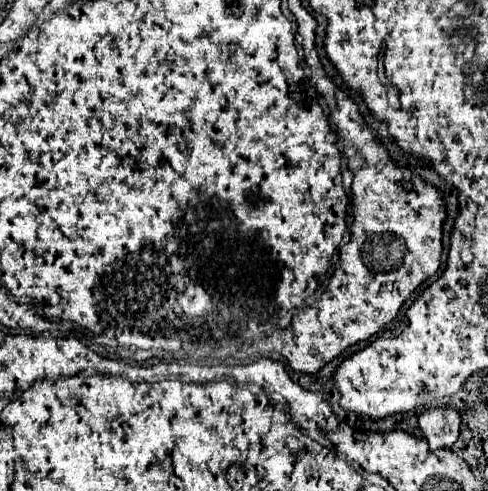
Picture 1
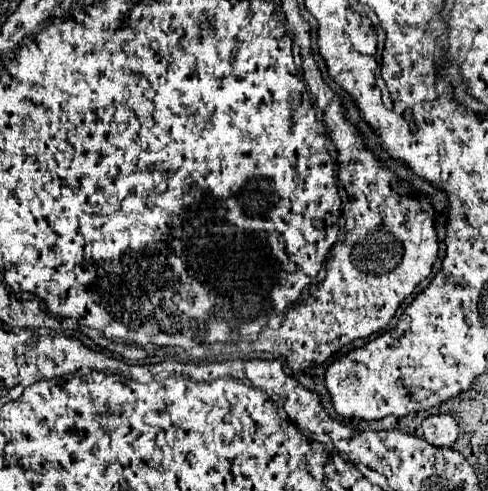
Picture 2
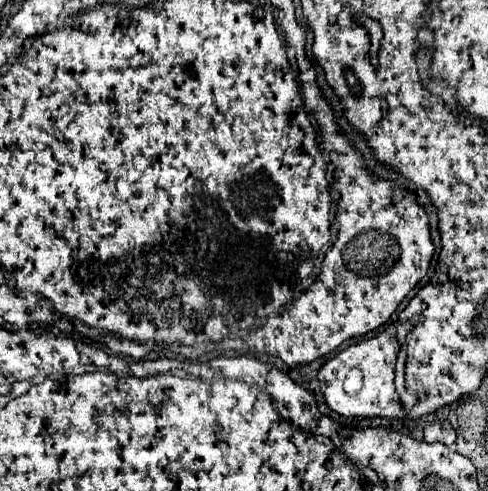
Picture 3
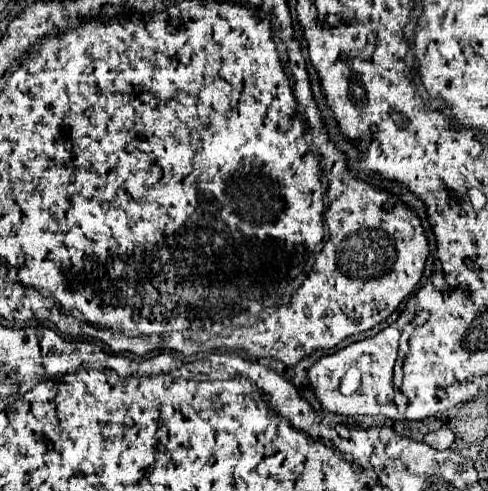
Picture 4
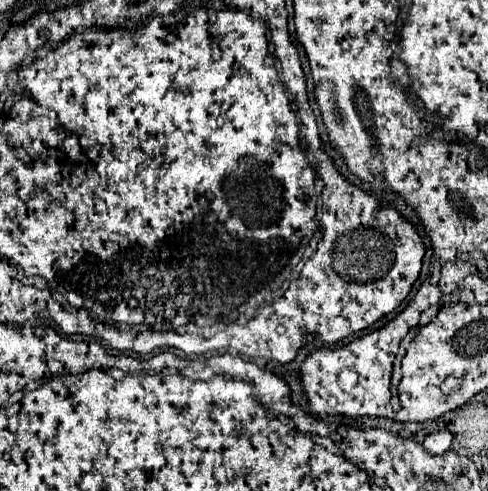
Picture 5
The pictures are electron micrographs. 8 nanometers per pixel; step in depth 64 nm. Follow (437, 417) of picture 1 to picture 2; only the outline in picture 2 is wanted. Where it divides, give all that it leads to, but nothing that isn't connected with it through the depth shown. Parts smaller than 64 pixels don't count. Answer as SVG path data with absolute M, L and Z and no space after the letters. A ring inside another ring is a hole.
M437 414L422 422L424 438L436 446L452 446L456 442L459 429L455 419L450 414Z

